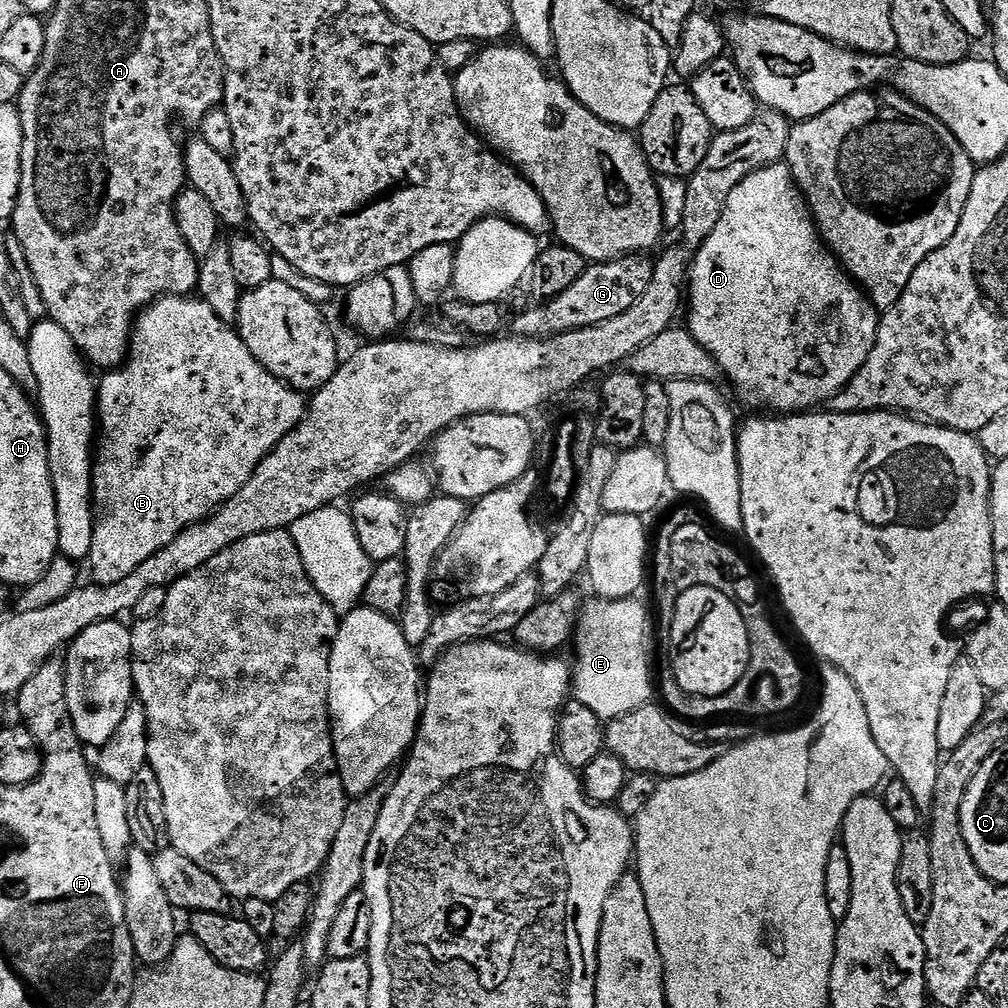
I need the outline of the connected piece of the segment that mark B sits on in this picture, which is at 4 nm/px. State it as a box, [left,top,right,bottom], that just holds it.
[92,294,306,584]

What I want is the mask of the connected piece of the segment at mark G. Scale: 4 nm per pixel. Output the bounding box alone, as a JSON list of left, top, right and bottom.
[514,254,653,340]

